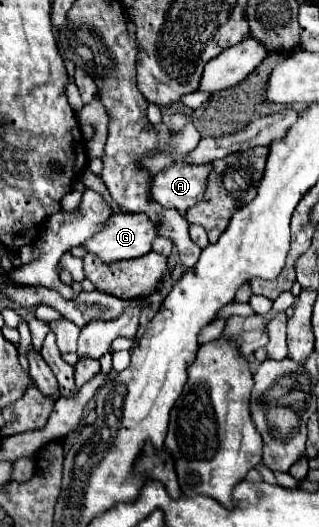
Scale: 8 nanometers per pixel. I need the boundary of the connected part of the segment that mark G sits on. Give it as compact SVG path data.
M113 214L109 224L91 236L83 246L97 254L103 262L139 258L151 252L151 242L157 238L157 228L147 214Z

